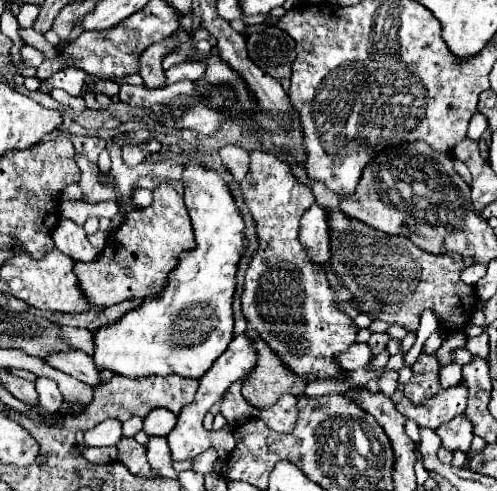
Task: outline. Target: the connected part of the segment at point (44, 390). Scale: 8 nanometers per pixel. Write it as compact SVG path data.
M40 377L40 379L36 381L36 391L38 391L38 397L40 397L38 405L40 405L42 409L52 411L52 413L56 413L56 411L60 409L60 405L62 405L64 399L62 399L60 389L56 387L56 381Z

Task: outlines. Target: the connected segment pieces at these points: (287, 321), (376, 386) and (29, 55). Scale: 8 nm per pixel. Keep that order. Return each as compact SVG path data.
M264 151L250 153L250 171L246 179L240 183L240 189L256 221L256 229L260 237L258 253L252 257L252 263L246 271L246 283L244 283L244 293L242 293L244 317L296 375L308 381L330 379L330 377L340 379L342 371L334 363L334 355L346 351L354 343L356 329L352 327L352 321L340 309L336 309L334 289L326 281L326 271L324 271L326 267L310 263L306 249L298 241L300 217L314 203L312 191L296 183L292 169L286 161L280 161L278 157L264 153Z
M384 371L378 379L372 379L366 387L372 393L382 393L386 397L392 397L392 393L398 387L398 373L396 371Z
M24 45L24 47L22 47L22 59L26 61L26 65L38 67L38 65L44 61L44 55L42 55L38 49L34 49L34 47L30 47L30 45Z

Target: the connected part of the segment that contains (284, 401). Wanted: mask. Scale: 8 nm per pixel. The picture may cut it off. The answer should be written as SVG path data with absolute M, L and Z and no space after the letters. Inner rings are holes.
M282 395L276 405L260 411L260 419L278 433L288 433L296 425L298 411L296 411L296 399L292 395Z

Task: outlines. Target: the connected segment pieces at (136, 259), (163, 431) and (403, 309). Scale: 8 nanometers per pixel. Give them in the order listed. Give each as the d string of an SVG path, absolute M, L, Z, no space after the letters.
M160 183L154 189L152 205L128 213L124 225L108 237L108 245L98 259L92 263L76 263L74 273L92 305L112 307L126 299L144 301L146 297L156 297L164 291L168 275L178 265L180 253L192 251L192 247L196 245L184 199L172 185Z
M152 409L144 417L142 431L150 437L166 437L176 425L176 415L168 409Z
M328 207L328 213L328 223L332 223L332 257L328 269L336 273L340 283L354 295L354 303L362 313L386 323L398 323L408 333L418 331L420 315L426 309L436 313L442 333L454 333L468 327L472 319L472 291L474 311L478 293L476 287L470 287L460 279L460 273L474 265L472 259L464 259L462 255L426 253L410 239L384 235L358 219L350 219L338 207Z

